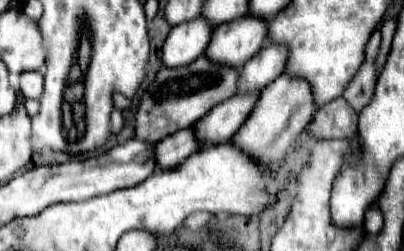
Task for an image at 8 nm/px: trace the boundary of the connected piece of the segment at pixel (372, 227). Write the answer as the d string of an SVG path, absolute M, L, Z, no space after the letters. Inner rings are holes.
M370 209L370 211L366 211L366 221L364 221L364 225L366 225L366 231L368 233L380 233L380 229L382 229L382 213L378 211L378 209Z

